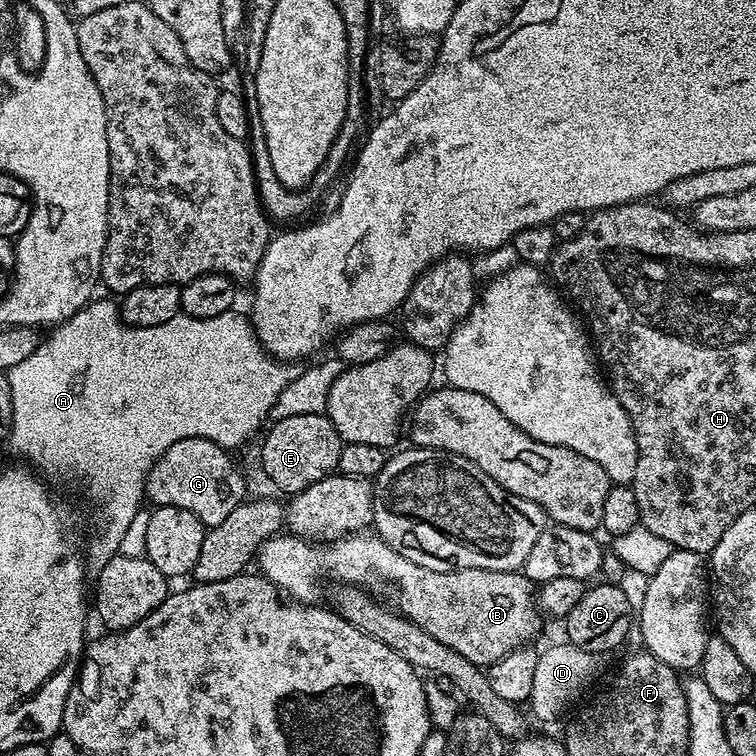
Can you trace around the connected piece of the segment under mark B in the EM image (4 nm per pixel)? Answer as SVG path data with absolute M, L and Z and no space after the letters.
M277 534L271 536L265 544L261 545L258 551L258 564L260 560L259 571L267 578L271 584L276 585L281 593L287 594L293 601L302 604L316 604L319 601L320 588L316 585L316 575L319 572L329 572L333 576L333 581L350 584L353 586L363 586L368 590L376 590L372 588L393 588L392 596L396 599L395 607L400 615L406 617L410 622L414 622L422 630L426 630L426 634L430 634L434 638L438 638L438 642L442 642L446 646L450 646L450 650L456 650L458 654L462 654L462 658L470 658L470 662L481 666L487 666L498 662L498 658L502 658L506 654L510 654L516 648L525 647L529 643L528 640L540 628L541 613L538 611L538 600L534 595L534 585L532 581L524 577L523 571L519 572L495 572L494 570L486 570L485 568L459 568L456 572L435 572L434 570L426 570L426 566L418 566L414 562L410 562L406 558L402 558L402 554L395 552L385 540L381 540L375 534L349 534L343 538L337 538L331 542L313 542L304 539L303 536L293 536L291 534Z

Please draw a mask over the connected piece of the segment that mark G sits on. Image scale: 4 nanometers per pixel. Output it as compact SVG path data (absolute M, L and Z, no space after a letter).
M182 438L156 459L144 481L144 495L153 505L165 508L174 506L190 510L203 522L205 529L218 526L226 514L243 504L244 476L231 460L229 449L206 438Z

